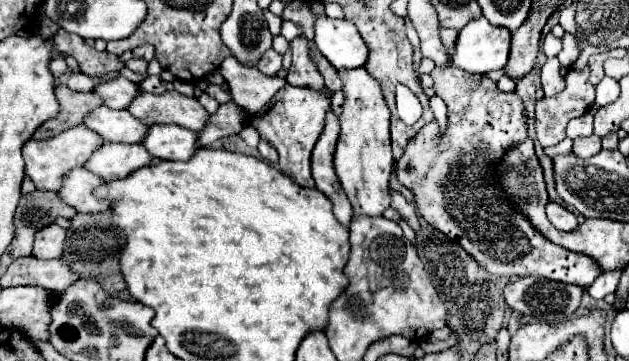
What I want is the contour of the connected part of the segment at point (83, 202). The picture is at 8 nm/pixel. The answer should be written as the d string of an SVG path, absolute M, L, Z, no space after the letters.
M75 168L71 170L61 188L61 198L75 206L79 212L105 212L111 208L111 200L99 200L93 190L103 186L103 178L95 176L93 172L87 172L87 168Z

